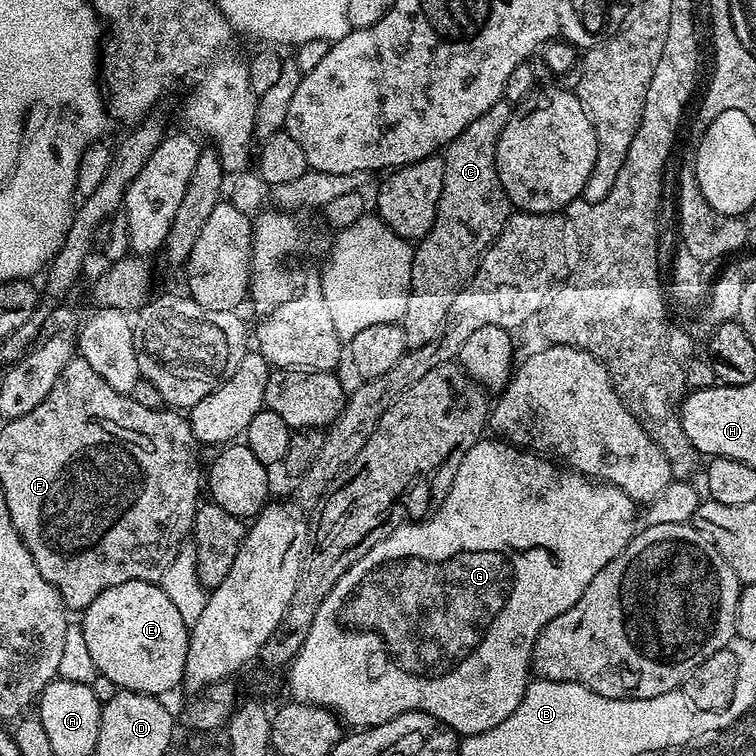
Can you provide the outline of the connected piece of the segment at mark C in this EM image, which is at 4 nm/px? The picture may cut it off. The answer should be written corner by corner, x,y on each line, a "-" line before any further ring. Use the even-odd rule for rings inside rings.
501,99
486,114
474,118
458,138
449,142
444,158
444,185
442,198
438,202
438,210
434,218
434,226
424,239
415,245
412,254
412,273
410,274
410,290
406,298
406,314
402,321
404,337
409,349
422,346
426,342
434,342
446,326
446,314
450,314
450,305
454,298
468,285
468,279
476,273
476,267
484,256
484,251
500,236
508,217
513,215
514,209
508,203
508,195
504,192
502,182
498,178
496,169
496,143
510,118
513,105

